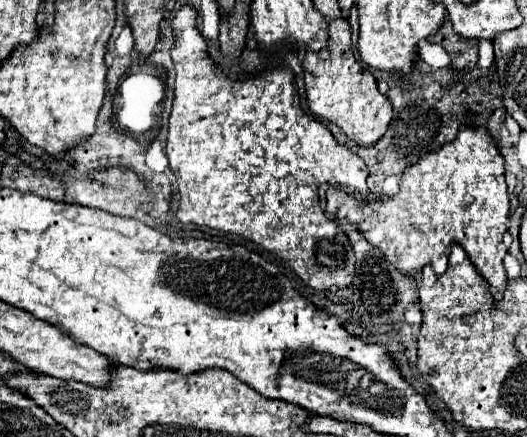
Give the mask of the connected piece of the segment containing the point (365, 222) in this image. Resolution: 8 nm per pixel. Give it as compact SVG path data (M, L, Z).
M460 126L458 138L408 166L400 178L400 190L394 196L360 202L348 192L332 188L326 200L330 214L356 224L364 238L380 248L384 258L402 274L416 276L426 264L432 264L442 274L450 244L458 242L476 270L488 280L494 300L502 300L508 284L502 264L506 256L502 236L508 230L510 202L504 182L504 158L486 128Z

